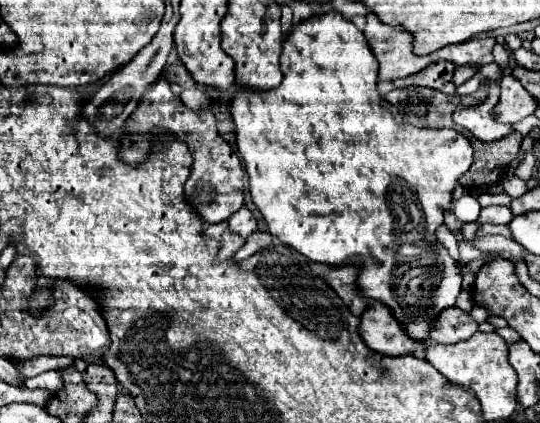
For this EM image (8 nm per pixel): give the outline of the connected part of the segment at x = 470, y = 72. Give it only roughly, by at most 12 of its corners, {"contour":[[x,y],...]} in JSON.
{"contour":[[480,65],[456,68],[453,76],[456,86],[473,77]]}

